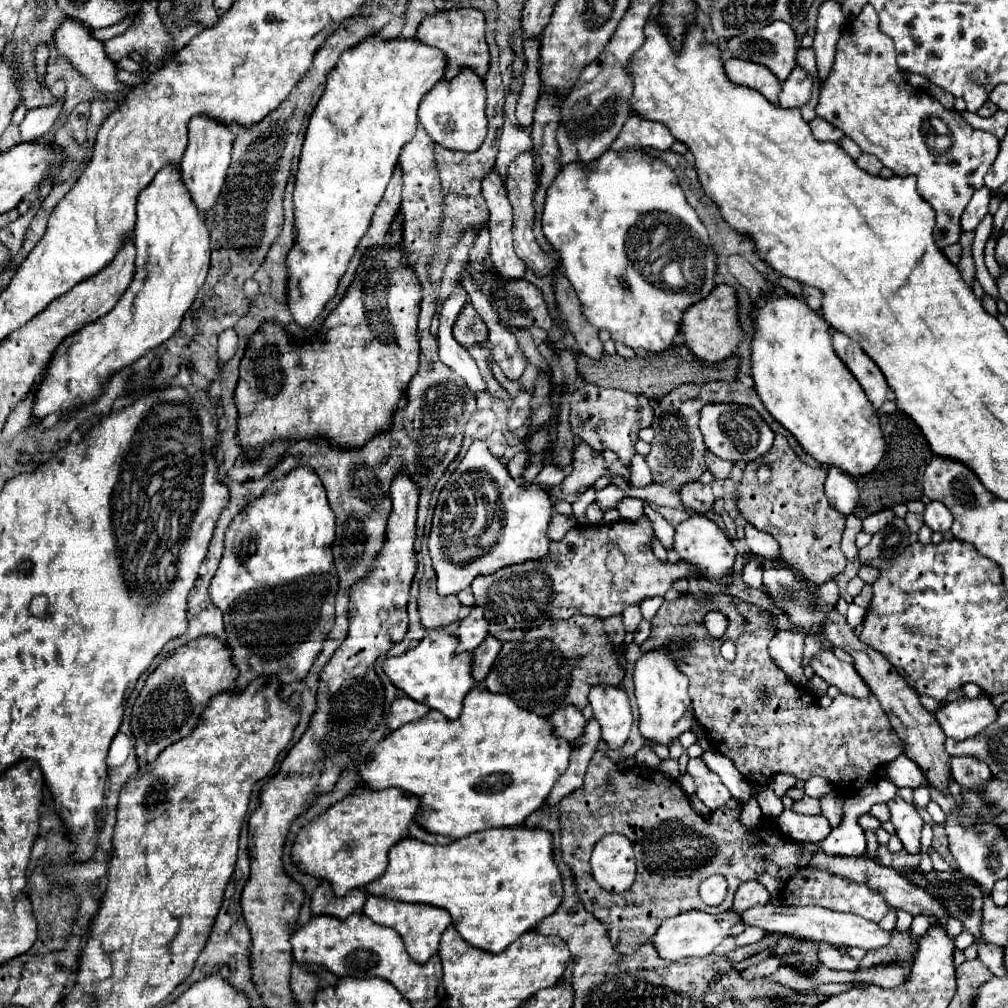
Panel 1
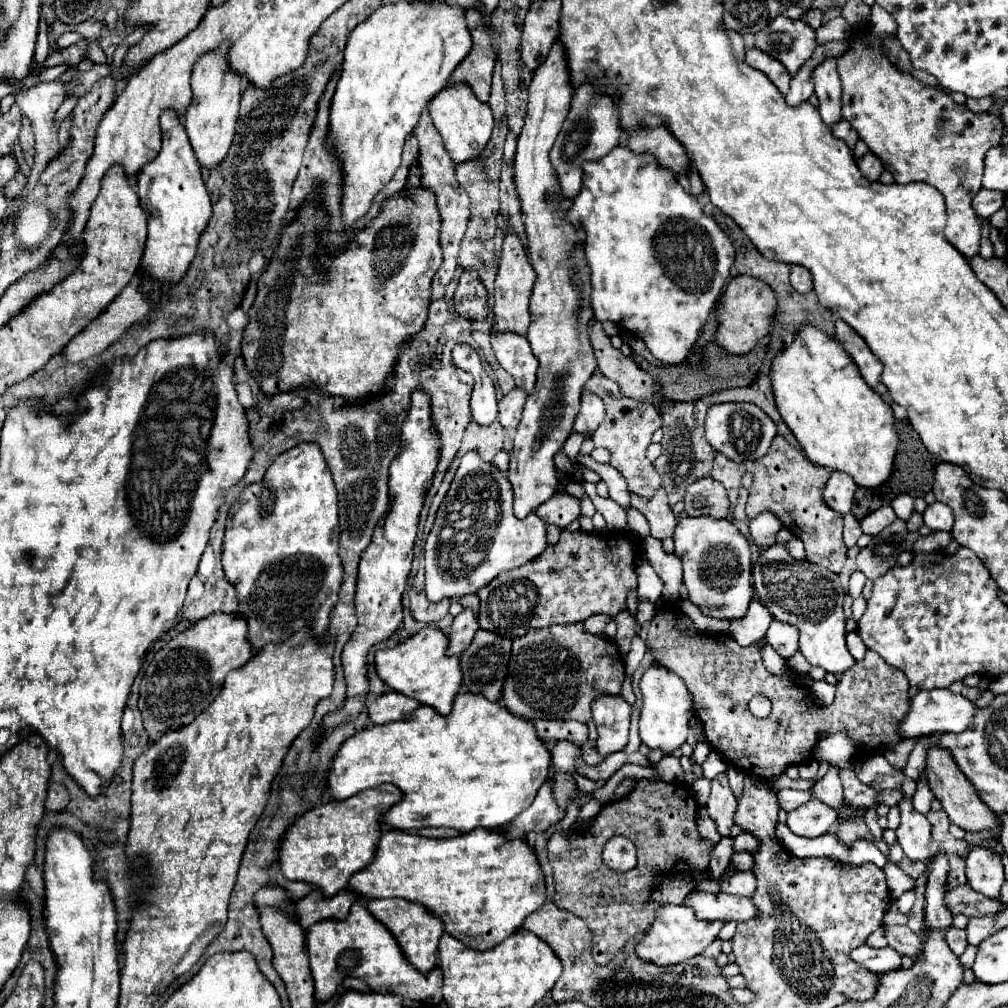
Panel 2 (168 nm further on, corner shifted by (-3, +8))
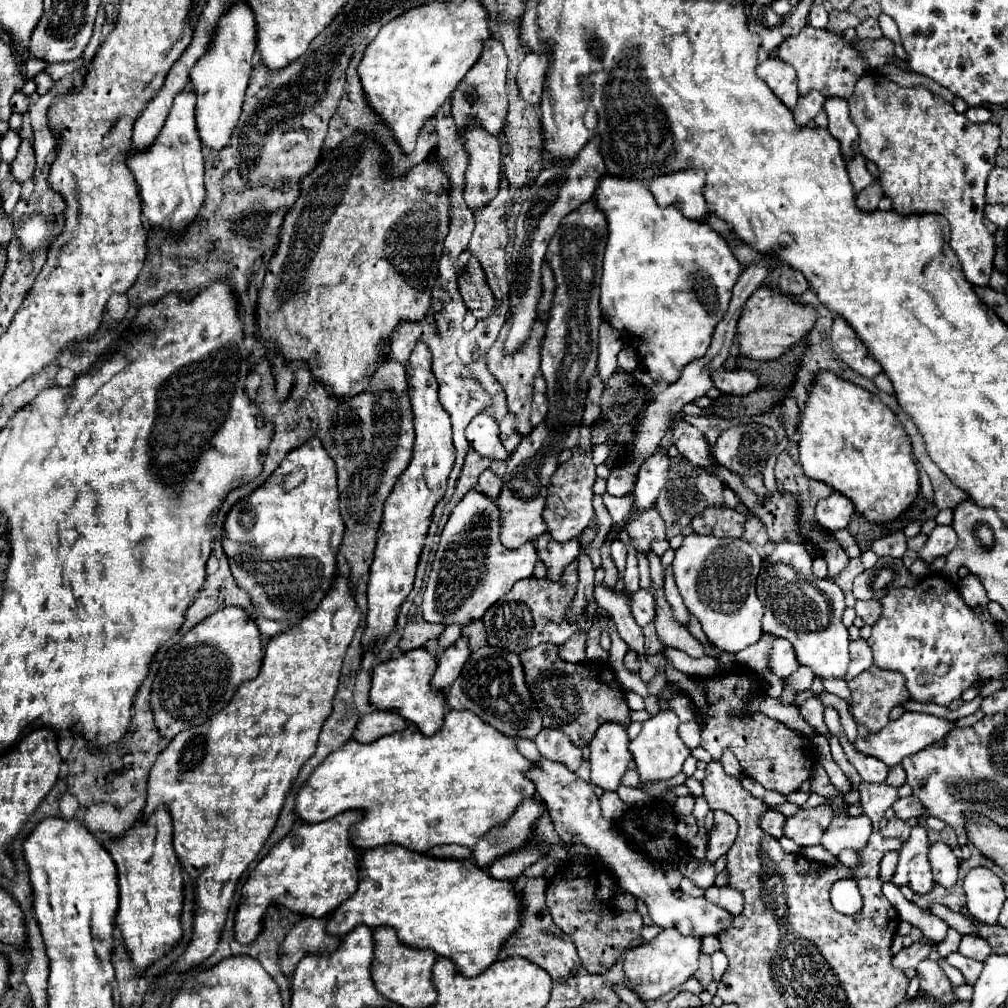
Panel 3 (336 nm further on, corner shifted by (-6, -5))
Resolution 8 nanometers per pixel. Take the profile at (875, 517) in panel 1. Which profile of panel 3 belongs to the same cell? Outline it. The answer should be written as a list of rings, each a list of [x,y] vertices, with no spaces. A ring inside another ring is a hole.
[[[892,532],[884,538],[878,538],[872,544],[872,552],[878,556],[890,556],[890,558],[902,558],[906,552],[906,536],[904,532]]]

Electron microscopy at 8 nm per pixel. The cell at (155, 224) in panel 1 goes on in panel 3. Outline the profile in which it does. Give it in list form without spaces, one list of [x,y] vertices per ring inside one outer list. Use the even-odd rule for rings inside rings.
[[[186,86],[176,94],[166,124],[156,136],[156,140],[148,146],[148,150],[132,152],[126,158],[126,164],[134,172],[138,184],[144,216],[152,226],[170,228],[174,232],[184,230],[190,224],[190,220],[198,216],[206,196],[204,156],[194,112],[196,112],[196,92],[192,86]]]

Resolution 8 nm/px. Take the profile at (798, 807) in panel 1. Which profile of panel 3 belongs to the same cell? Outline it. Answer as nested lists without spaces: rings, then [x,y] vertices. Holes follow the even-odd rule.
[[[768,810],[762,818],[760,818],[760,828],[770,834],[772,838],[780,840],[780,832],[782,832],[782,822],[786,822],[786,816],[774,810]]]

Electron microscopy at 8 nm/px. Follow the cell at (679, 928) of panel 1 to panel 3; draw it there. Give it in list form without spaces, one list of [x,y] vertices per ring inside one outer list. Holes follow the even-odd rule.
[[[664,928],[650,944],[640,944],[626,952],[624,956],[626,986],[634,990],[642,1000],[660,998],[672,988],[678,988],[682,982],[686,982],[696,972],[698,958],[700,958],[700,946],[702,942],[698,938],[682,936],[678,934],[678,930]]]

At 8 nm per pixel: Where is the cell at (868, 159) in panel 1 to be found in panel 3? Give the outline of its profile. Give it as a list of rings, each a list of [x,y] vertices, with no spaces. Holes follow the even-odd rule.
[[[874,182],[874,186],[868,186],[868,190],[862,190],[858,196],[856,196],[856,206],[862,210],[862,212],[874,212],[878,208],[878,202],[882,198],[882,190],[880,190],[880,184]]]

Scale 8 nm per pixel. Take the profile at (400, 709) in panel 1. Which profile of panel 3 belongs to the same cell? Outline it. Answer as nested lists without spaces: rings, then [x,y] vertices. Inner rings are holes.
[[[374,710],[372,714],[362,716],[362,720],[358,722],[352,738],[360,744],[370,744],[382,736],[394,734],[394,732],[402,732],[408,726],[408,722],[398,716],[396,712],[382,712],[382,710]]]

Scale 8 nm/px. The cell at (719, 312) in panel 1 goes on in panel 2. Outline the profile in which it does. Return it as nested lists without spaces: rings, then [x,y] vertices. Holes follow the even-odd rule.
[[[737,275],[727,283],[727,289],[717,299],[713,313],[717,317],[717,331],[713,341],[727,353],[747,353],[755,347],[759,339],[769,333],[771,317],[775,313],[775,293],[773,289],[751,275]]]

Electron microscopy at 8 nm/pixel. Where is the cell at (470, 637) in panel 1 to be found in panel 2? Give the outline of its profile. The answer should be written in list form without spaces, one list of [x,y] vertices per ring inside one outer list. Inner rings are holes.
[[[471,609],[459,613],[451,625],[447,655],[461,655],[467,649],[467,645],[473,641],[477,629],[479,629],[477,615]]]

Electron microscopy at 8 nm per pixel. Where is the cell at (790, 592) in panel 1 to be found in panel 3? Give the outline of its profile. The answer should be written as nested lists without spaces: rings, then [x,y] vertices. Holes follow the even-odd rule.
[[[776,544],[774,552],[770,556],[766,556],[760,574],[758,574],[758,598],[764,604],[764,618],[762,618],[762,628],[768,634],[786,638],[796,652],[796,658],[800,664],[812,668],[818,676],[824,678],[844,678],[846,668],[850,664],[850,656],[848,656],[848,630],[842,624],[842,612],[844,612],[844,594],[842,590],[832,584],[832,580],[818,580],[812,574],[812,558],[810,554],[804,550],[802,544]]]

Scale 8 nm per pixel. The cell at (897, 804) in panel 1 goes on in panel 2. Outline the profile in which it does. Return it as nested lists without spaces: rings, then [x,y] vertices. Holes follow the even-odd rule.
[[[903,797],[899,801],[899,811],[901,811],[901,823],[897,827],[897,841],[903,847],[905,855],[913,861],[927,861],[931,853],[931,825],[925,815],[917,813],[913,809],[913,803],[909,797]]]

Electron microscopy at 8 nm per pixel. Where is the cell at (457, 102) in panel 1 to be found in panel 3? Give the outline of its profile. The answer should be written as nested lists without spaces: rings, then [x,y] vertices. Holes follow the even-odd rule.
[[[478,124],[466,126],[460,134],[462,144],[470,154],[466,172],[464,200],[472,212],[488,206],[500,188],[500,142],[496,136],[486,134]]]

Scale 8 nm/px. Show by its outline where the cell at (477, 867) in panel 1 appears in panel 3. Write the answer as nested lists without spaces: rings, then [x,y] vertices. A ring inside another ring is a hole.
[[[386,844],[360,854],[358,862],[358,890],[338,906],[326,924],[326,932],[332,936],[346,936],[356,926],[364,924],[368,928],[390,926],[402,944],[422,950],[434,950],[438,956],[454,962],[458,974],[478,976],[492,962],[498,960],[502,944],[518,928],[518,894],[512,882],[494,880],[486,870],[478,868],[474,860],[438,860],[428,854],[410,852],[408,848]]]

